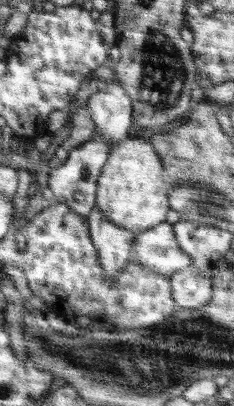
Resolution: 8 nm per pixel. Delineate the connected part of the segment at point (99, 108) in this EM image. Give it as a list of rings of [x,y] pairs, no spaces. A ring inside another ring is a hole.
[[[117,79],[112,84],[107,84],[103,90],[93,93],[88,99],[87,106],[91,120],[95,124],[97,136],[105,138],[107,144],[111,142],[115,145],[129,138],[133,129],[132,100]]]

